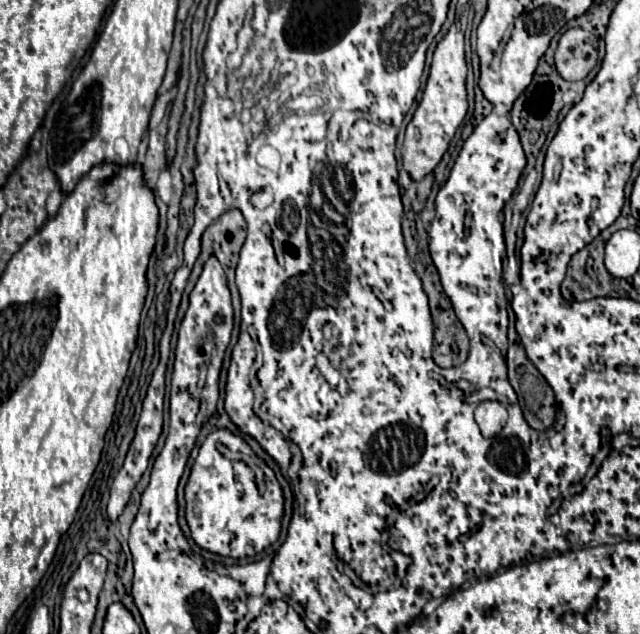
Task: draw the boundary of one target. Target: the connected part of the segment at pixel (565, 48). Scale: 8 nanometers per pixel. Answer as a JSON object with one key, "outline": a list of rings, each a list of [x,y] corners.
{"outline":[[[580,27],[568,29],[558,41],[558,47],[554,53],[554,63],[556,63],[558,73],[566,81],[584,79],[598,63],[594,35]]]}

